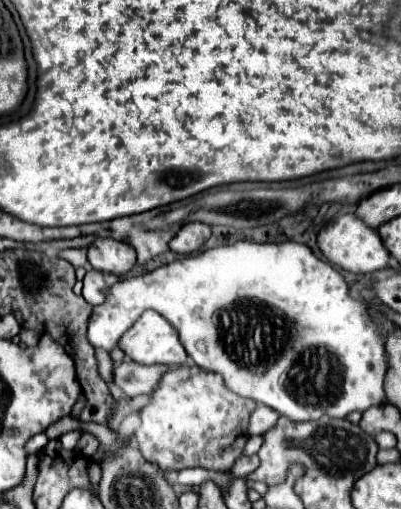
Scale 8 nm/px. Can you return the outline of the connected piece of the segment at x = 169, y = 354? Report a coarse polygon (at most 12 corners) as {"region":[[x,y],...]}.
{"region":[[153,309],[121,337],[141,365],[175,369],[187,353],[173,325]]}

